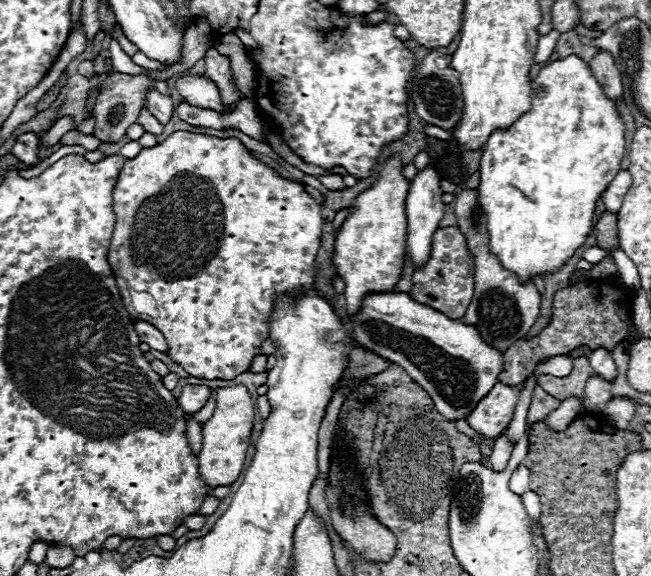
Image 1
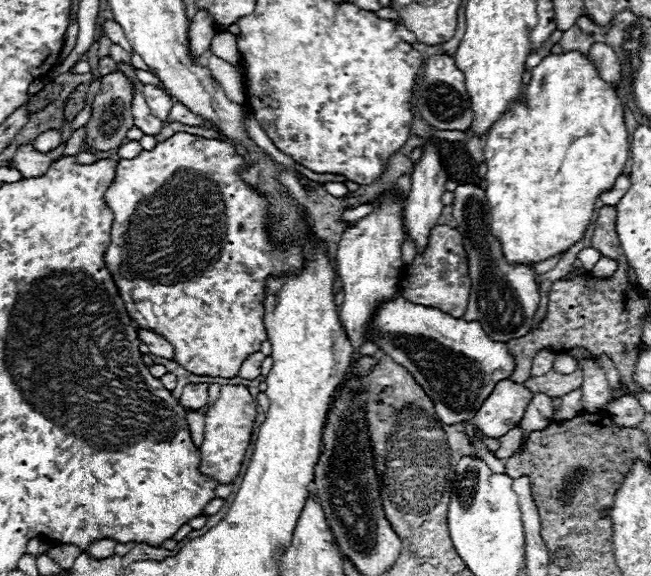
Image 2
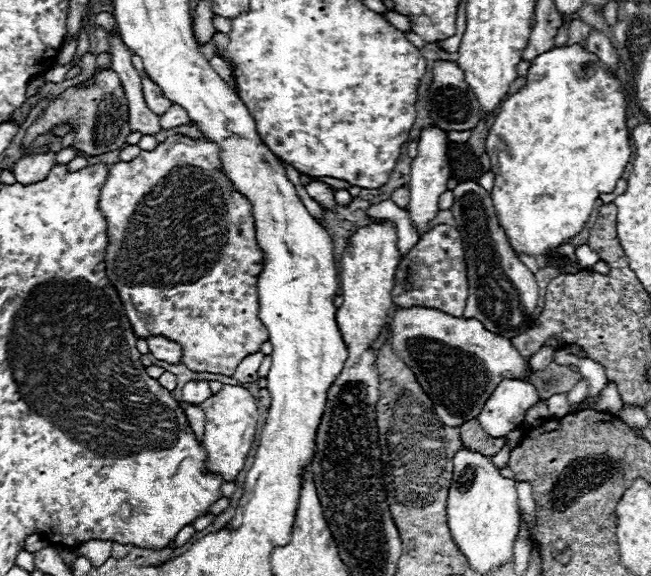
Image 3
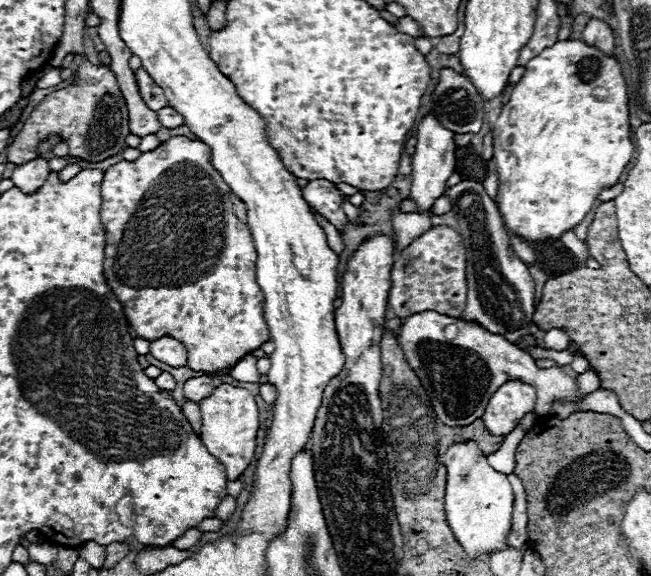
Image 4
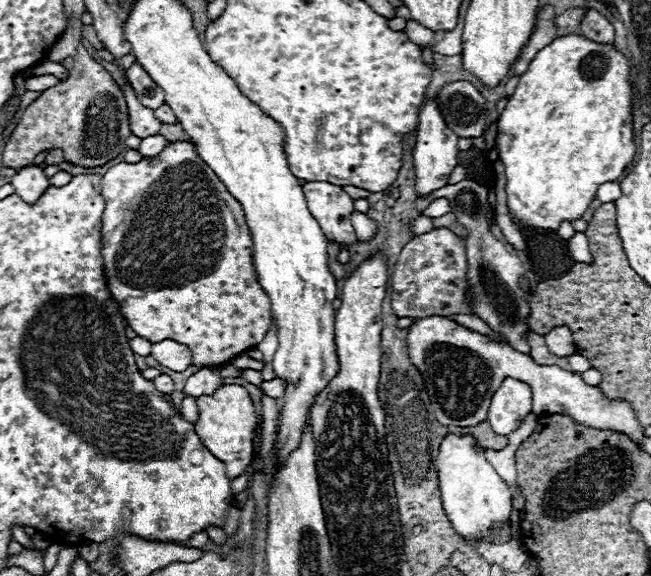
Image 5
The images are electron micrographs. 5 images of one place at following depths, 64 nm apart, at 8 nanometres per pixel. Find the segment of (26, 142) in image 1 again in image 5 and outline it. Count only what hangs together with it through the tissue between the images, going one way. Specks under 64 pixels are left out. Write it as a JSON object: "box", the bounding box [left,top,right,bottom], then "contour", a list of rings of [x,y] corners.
{"box":[12,166,48,204],"contour":[[[26,166],[16,172],[16,176],[12,178],[12,186],[26,204],[36,204],[48,188],[48,178],[44,176],[42,166]]]}

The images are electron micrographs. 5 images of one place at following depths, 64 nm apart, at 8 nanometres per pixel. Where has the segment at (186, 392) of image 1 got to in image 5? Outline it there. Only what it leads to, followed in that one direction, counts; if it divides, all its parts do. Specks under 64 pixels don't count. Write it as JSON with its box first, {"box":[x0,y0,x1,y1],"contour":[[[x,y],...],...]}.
{"box":[184,368,222,398],"contour":[[[200,368],[196,374],[192,374],[192,376],[186,380],[184,394],[186,394],[186,396],[194,396],[194,398],[210,396],[210,394],[214,394],[220,386],[222,386],[222,378],[220,378],[220,374],[218,374],[218,368]]]}

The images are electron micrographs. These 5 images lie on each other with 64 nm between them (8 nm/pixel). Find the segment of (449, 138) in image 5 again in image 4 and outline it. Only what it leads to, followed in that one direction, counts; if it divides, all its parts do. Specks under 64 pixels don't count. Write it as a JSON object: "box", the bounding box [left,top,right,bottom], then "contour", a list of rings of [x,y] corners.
{"box":[410,114,456,212],"contour":[[[426,114],[416,132],[416,152],[412,154],[412,188],[410,196],[418,204],[418,212],[430,212],[434,200],[444,192],[446,180],[454,172],[456,166],[456,144],[454,144],[454,132],[442,128],[438,118],[434,114]]]}

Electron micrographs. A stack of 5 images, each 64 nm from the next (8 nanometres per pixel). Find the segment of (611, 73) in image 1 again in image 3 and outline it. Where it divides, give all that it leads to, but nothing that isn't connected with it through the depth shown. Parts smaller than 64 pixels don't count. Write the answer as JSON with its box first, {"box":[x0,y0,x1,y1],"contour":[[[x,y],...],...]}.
{"box":[586,28,618,70],"contour":[[[592,28],[590,34],[588,34],[588,38],[586,38],[586,48],[588,48],[590,52],[598,54],[598,58],[600,58],[606,66],[610,66],[612,70],[616,70],[618,54],[616,54],[616,48],[612,46],[612,42],[610,42],[608,36],[604,36],[602,32],[598,32],[596,28]]]}

